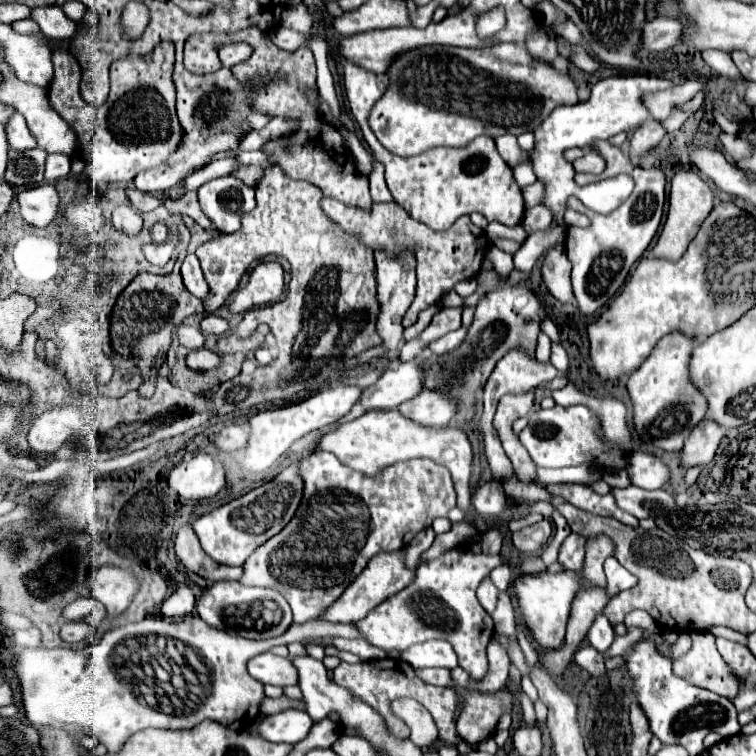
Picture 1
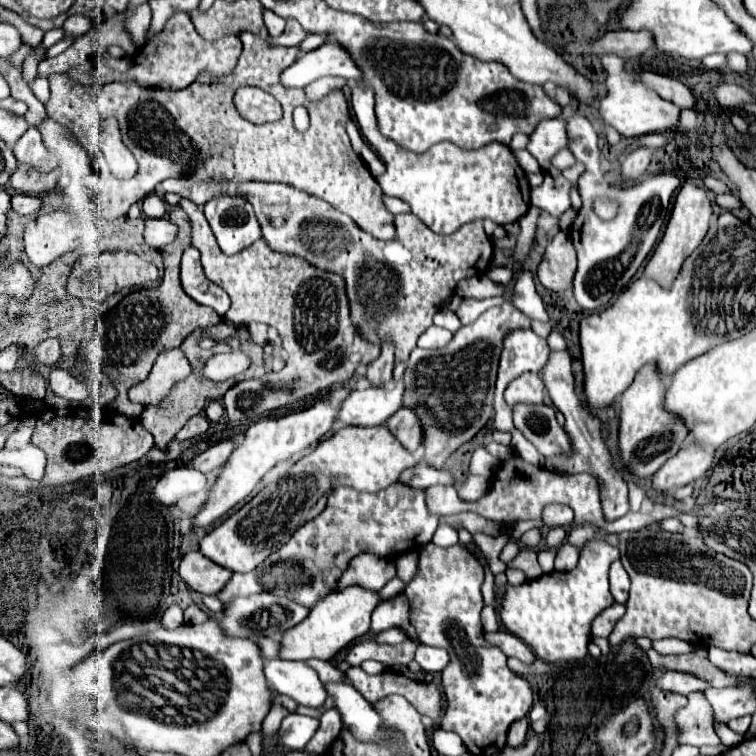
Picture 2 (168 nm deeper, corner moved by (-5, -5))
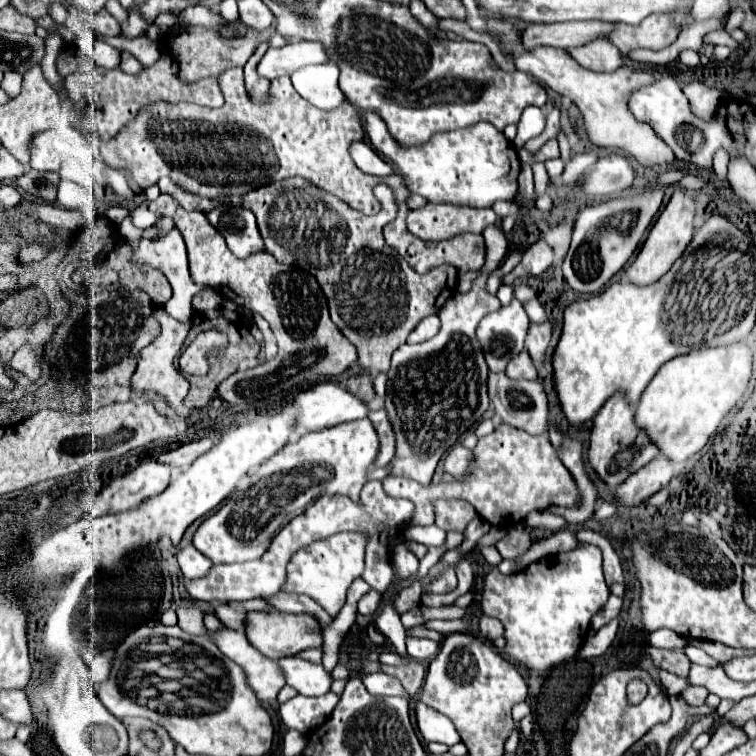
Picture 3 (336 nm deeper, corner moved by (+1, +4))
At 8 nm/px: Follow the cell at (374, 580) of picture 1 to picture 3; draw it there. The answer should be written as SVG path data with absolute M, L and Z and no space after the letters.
M247 611L245 617L245 635L249 643L261 651L269 659L283 659L289 655L297 655L303 649L309 647L321 647L321 625L313 617L305 615L289 615L289 613L259 613L259 611Z

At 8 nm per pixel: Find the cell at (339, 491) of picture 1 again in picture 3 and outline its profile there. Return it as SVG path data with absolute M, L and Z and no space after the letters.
M369 481L361 491L363 505L355 505L349 501L349 497L321 497L311 507L307 507L299 517L289 521L279 535L273 539L269 551L249 563L235 563L235 565L213 565L205 577L187 581L187 593L193 599L201 601L219 601L219 603L233 603L233 601L247 601L255 597L271 597L279 591L279 587L285 583L285 567L289 563L289 557L305 547L311 545L317 539L325 539L329 535L335 535L339 531L363 531L369 535L369 543L366 545L365 568L362 579L373 590L385 593L387 587L393 581L393 569L391 569L391 553L388 547L389 537L399 535L405 521L413 513L413 505L405 499L393 499L385 495L381 481Z

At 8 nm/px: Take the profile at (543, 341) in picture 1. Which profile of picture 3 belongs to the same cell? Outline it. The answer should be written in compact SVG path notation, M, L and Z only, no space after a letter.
M515 283L513 297L515 297L515 299L519 299L519 301L523 303L523 301L527 301L527 299L535 297L535 291L533 291L529 285L525 285L525 283Z

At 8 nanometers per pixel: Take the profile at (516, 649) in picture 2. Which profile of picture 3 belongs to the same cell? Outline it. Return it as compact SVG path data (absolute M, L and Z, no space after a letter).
M481 615L481 619L479 619L479 631L487 639L497 639L497 637L503 635L503 625L501 625L501 621L497 621L493 617Z

